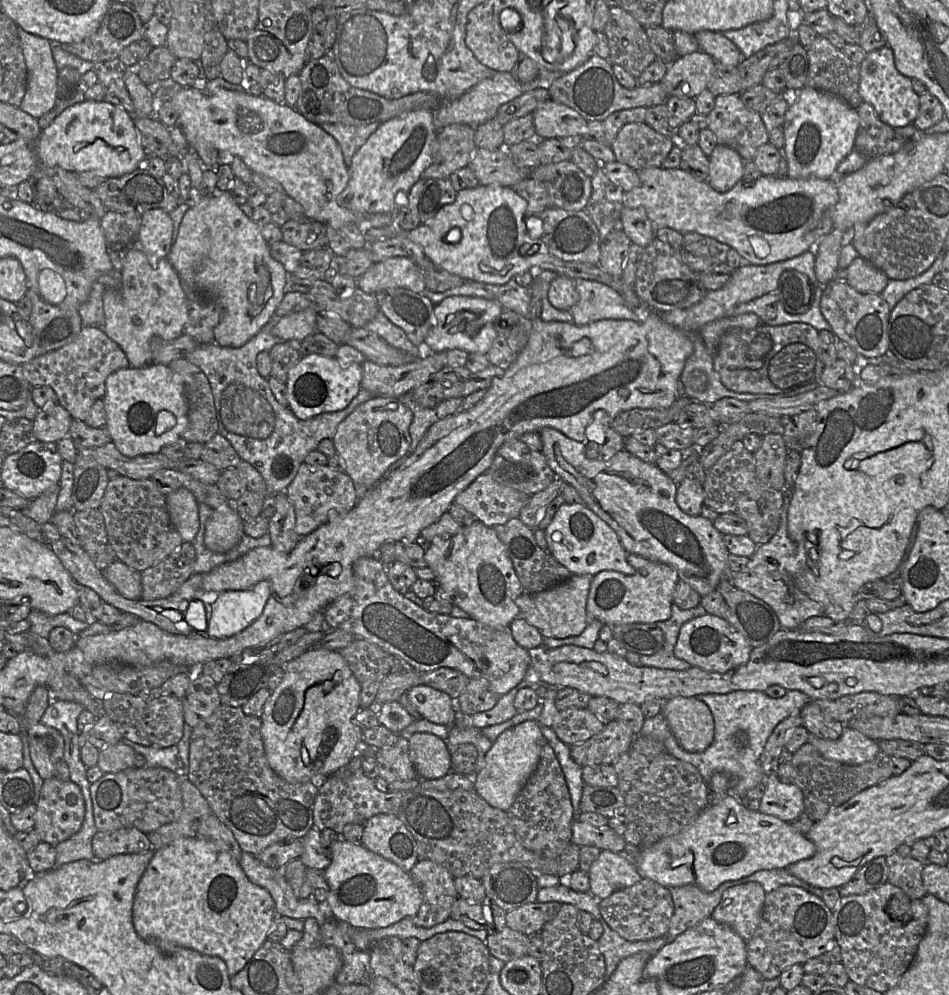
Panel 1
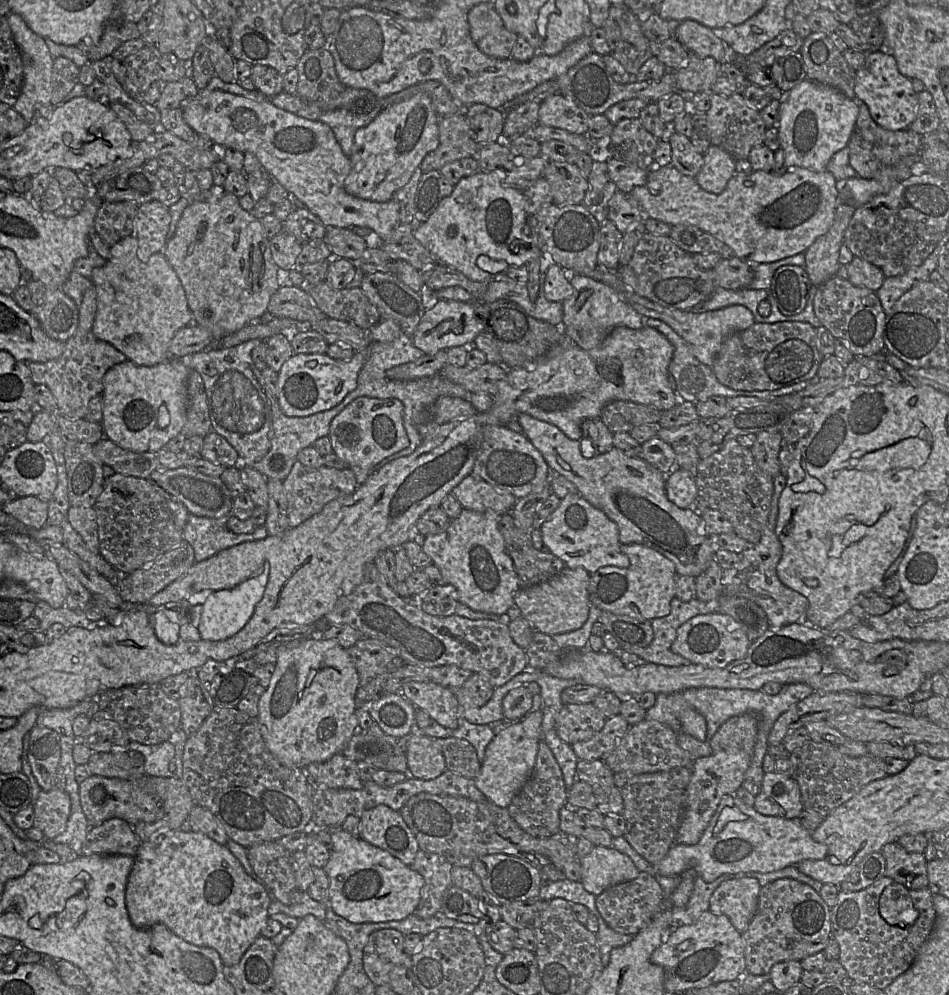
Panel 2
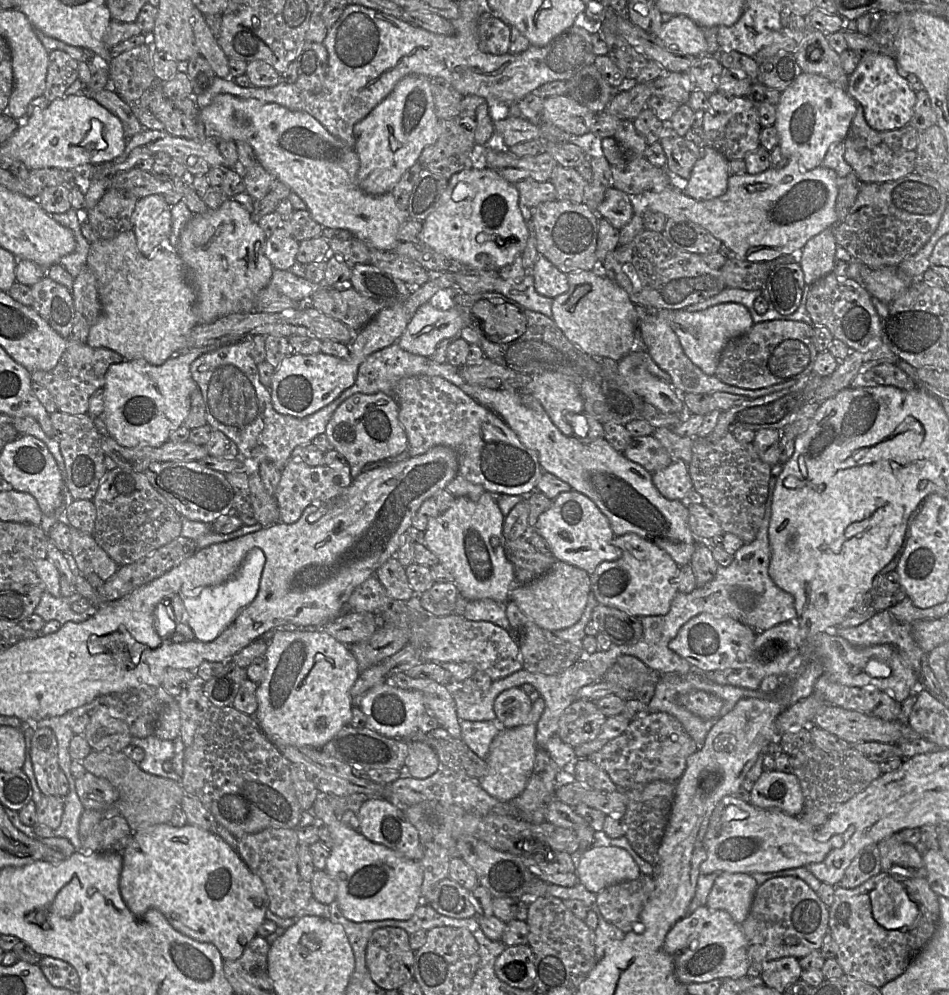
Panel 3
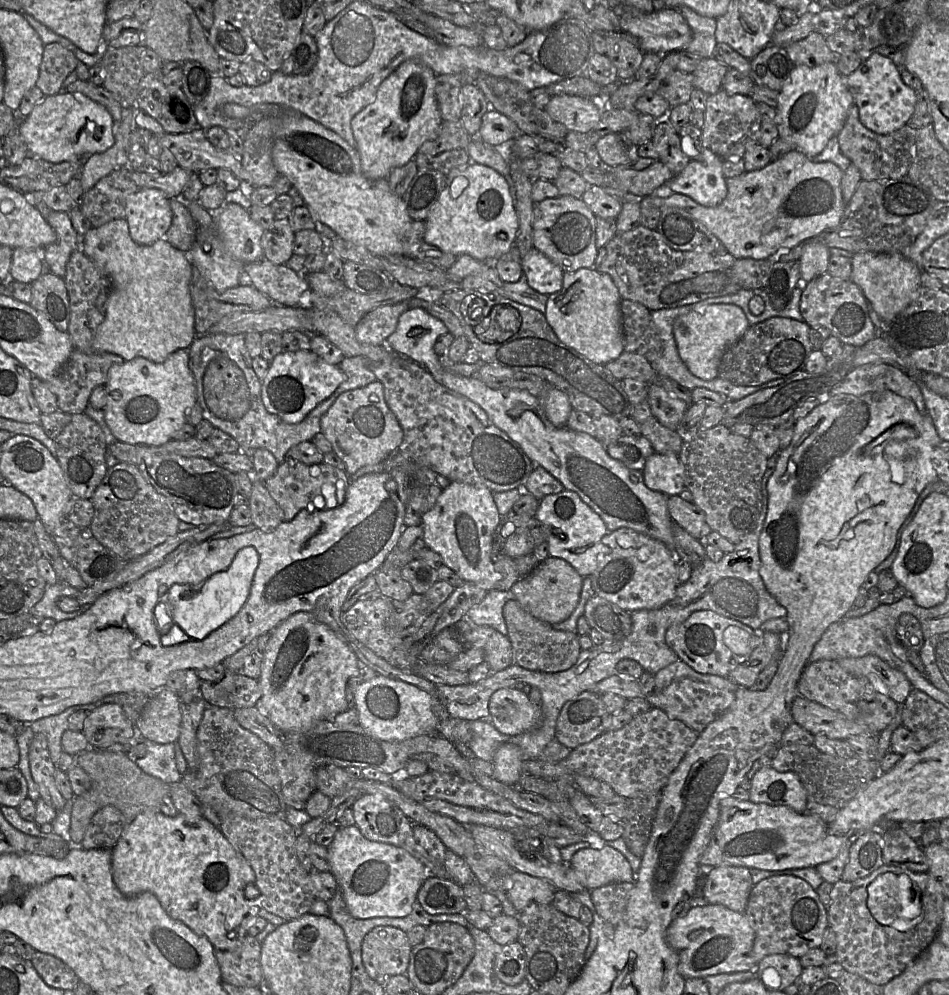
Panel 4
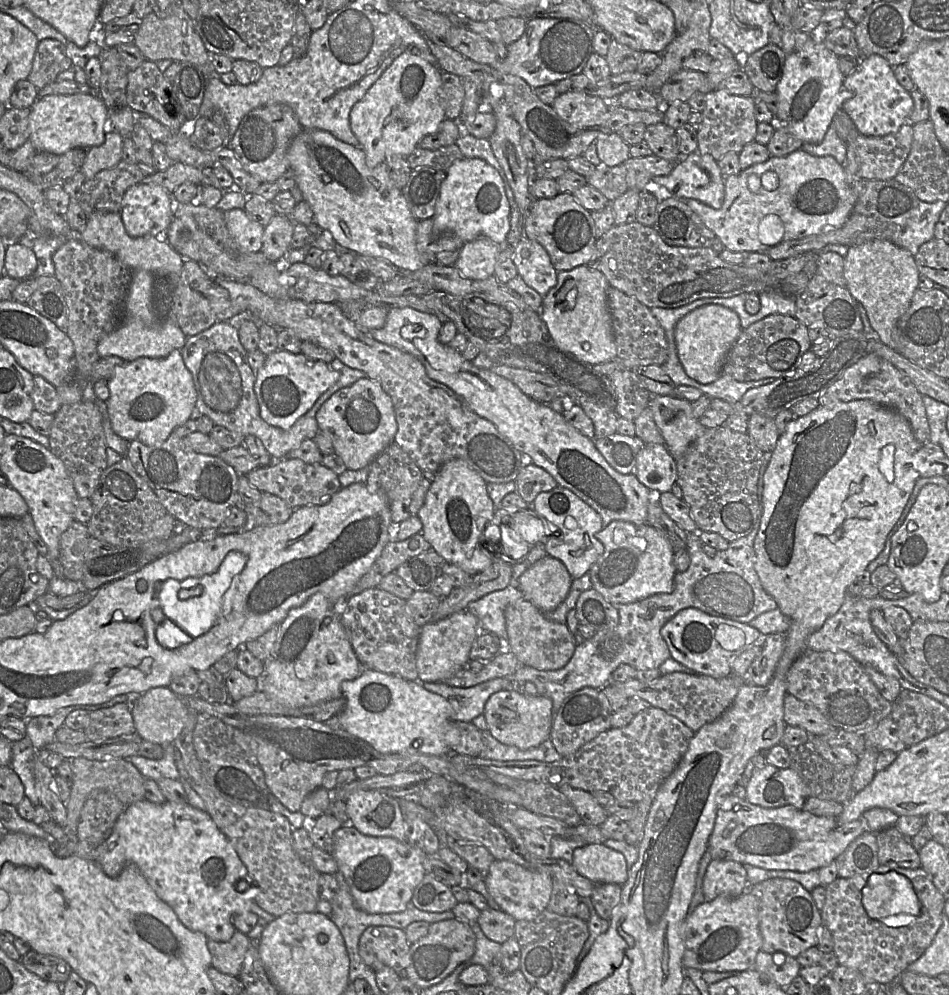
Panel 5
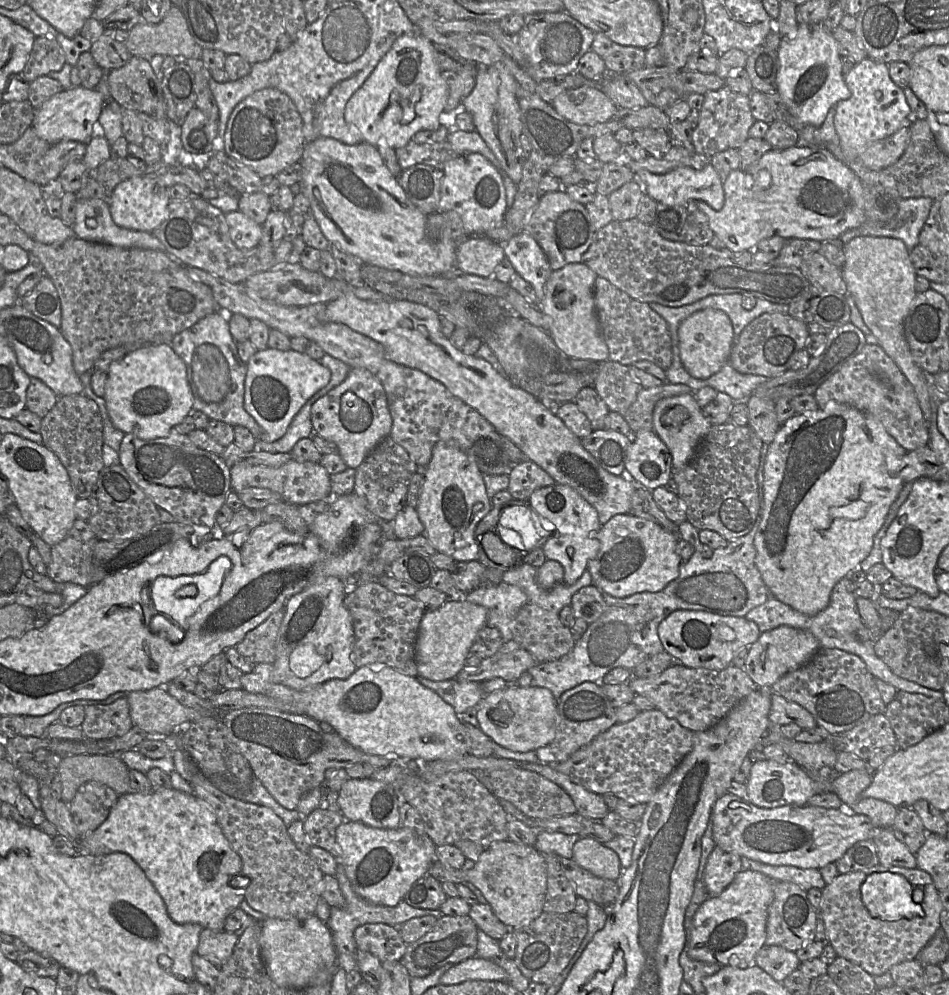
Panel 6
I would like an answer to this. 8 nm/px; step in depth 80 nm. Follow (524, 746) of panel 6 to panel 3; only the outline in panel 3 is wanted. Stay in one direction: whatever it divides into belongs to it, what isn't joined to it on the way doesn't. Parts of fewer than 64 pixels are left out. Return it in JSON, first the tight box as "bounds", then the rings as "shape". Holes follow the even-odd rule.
{"bounds":[495,687,533,728],"shape":[[[521,687],[501,692],[495,699],[496,721],[502,728],[514,728],[528,721],[533,703]]]}

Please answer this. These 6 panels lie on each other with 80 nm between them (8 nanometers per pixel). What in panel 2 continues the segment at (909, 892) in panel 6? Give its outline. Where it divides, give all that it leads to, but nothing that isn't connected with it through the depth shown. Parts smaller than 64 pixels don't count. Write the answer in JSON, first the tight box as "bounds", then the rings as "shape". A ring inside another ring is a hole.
{"bounds":[879,882,919,928],"shape":[[[893,882],[888,885],[879,898],[879,913],[891,926],[908,928],[915,923],[919,916],[912,898],[903,884]]]}

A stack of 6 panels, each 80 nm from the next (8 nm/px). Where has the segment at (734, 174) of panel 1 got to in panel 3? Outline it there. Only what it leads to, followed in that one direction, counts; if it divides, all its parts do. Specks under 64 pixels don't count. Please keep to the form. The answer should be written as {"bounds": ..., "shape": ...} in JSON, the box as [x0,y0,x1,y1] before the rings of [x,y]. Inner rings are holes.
{"bounds":[684,146,729,200],"shape":[[[706,146],[693,166],[684,193],[697,200],[723,195],[728,188],[729,160],[716,149]]]}

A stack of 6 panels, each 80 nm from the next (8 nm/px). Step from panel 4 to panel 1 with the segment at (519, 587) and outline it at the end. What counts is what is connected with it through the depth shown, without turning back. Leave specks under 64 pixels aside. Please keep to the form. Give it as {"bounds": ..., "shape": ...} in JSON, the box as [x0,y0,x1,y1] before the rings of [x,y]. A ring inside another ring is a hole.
{"bounds":[515,575,592,638],"shape":[[[572,575],[569,579],[539,593],[523,592],[515,603],[519,607],[523,618],[536,627],[544,638],[567,638],[581,634],[587,626],[587,599],[592,576]]]}

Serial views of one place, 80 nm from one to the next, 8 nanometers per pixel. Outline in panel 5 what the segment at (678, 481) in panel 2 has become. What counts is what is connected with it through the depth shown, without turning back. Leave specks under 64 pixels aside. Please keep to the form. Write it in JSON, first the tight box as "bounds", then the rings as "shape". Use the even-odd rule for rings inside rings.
{"bounds":[634,443,677,492],"shape":[[[649,443],[637,456],[634,474],[650,490],[670,492],[677,481],[677,460],[665,444]]]}

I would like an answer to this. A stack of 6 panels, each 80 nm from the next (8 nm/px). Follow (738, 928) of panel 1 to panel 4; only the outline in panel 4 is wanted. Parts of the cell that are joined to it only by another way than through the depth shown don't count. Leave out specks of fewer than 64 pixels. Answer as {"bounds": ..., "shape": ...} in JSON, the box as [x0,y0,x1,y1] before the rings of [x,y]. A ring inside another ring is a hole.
{"bounds":[701,865,754,912],"shape":[[[726,865],[711,868],[701,885],[706,903],[745,912],[754,883],[749,868]]]}

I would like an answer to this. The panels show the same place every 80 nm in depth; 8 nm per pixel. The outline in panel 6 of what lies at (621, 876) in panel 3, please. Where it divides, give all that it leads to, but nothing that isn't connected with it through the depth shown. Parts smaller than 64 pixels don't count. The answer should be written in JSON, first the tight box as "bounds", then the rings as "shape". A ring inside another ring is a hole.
{"bounds":[572,837,622,881],"shape":[[[581,837],[573,846],[572,859],[600,878],[617,881],[622,874],[618,854],[593,838]]]}

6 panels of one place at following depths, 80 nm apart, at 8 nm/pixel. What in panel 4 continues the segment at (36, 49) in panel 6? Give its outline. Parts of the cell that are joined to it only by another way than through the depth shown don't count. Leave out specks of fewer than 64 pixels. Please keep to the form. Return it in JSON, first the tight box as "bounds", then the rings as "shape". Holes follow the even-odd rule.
{"bounds":[36,43,77,96],"shape":[[[49,43],[44,46],[39,77],[36,82],[45,96],[51,96],[63,91],[66,77],[75,71],[77,58],[59,43]]]}

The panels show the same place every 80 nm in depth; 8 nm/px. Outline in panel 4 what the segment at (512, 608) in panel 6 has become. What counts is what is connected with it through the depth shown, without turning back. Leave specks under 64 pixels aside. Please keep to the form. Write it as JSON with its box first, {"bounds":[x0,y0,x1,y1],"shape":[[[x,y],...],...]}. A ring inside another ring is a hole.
{"bounds":[465,590,514,636],"shape":[[[491,590],[480,603],[473,605],[467,611],[465,619],[475,625],[490,626],[507,636],[503,607],[507,601],[514,598],[510,590]]]}

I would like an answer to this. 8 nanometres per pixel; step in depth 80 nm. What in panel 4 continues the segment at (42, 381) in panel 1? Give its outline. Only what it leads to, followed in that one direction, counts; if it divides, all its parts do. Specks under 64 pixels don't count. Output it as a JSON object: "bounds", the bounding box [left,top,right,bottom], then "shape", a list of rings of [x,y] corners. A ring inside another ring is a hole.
{"bounds":[47,349,123,414],"shape":[[[74,349],[60,371],[47,381],[49,388],[57,397],[58,410],[68,414],[84,413],[92,390],[98,385],[106,385],[111,366],[123,362],[121,356],[113,353],[85,353]]]}

